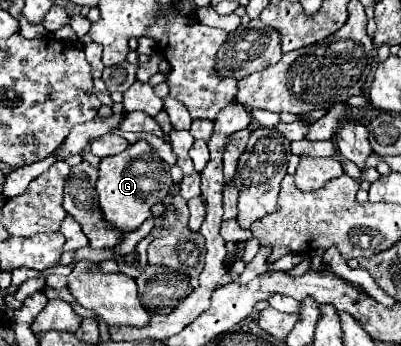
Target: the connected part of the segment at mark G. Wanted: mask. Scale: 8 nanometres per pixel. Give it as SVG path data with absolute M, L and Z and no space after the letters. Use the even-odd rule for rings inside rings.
M144 139L128 145L128 149L120 155L104 157L98 167L96 181L98 201L104 219L124 235L136 231L148 217L152 217L152 207L168 195L170 183L170 165L160 161L156 151Z

